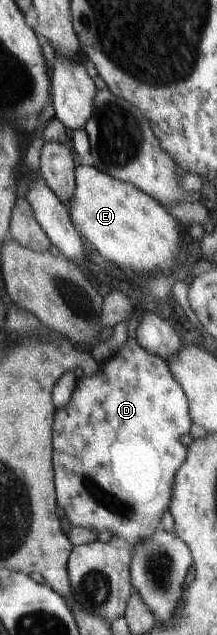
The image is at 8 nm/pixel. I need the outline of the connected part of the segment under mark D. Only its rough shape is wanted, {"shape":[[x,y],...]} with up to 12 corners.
{"shape":[[128,339],[53,419],[57,503],[135,546],[193,425]]}

